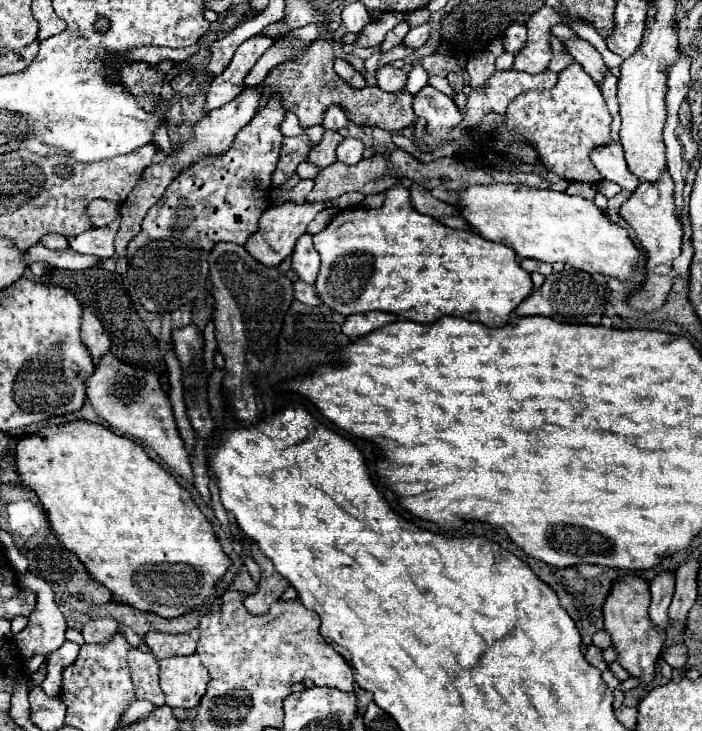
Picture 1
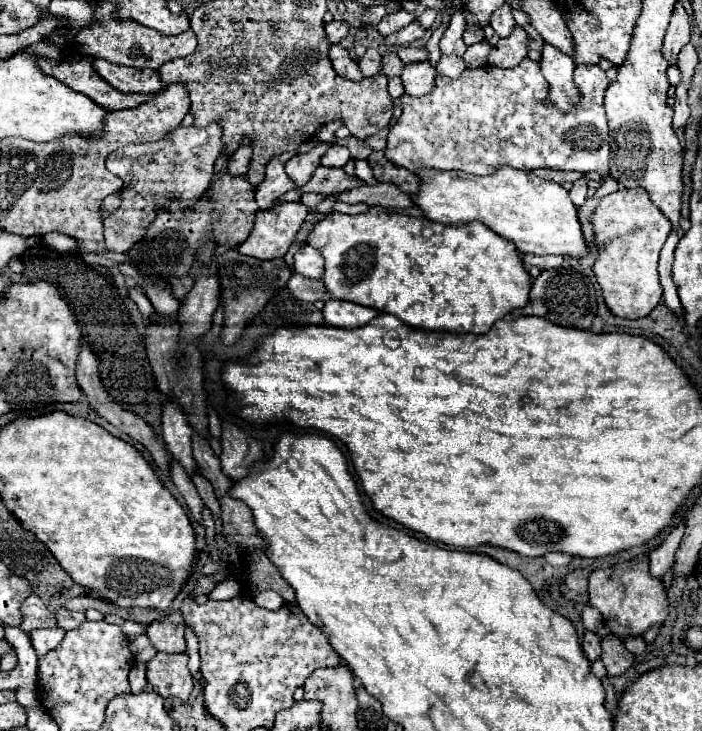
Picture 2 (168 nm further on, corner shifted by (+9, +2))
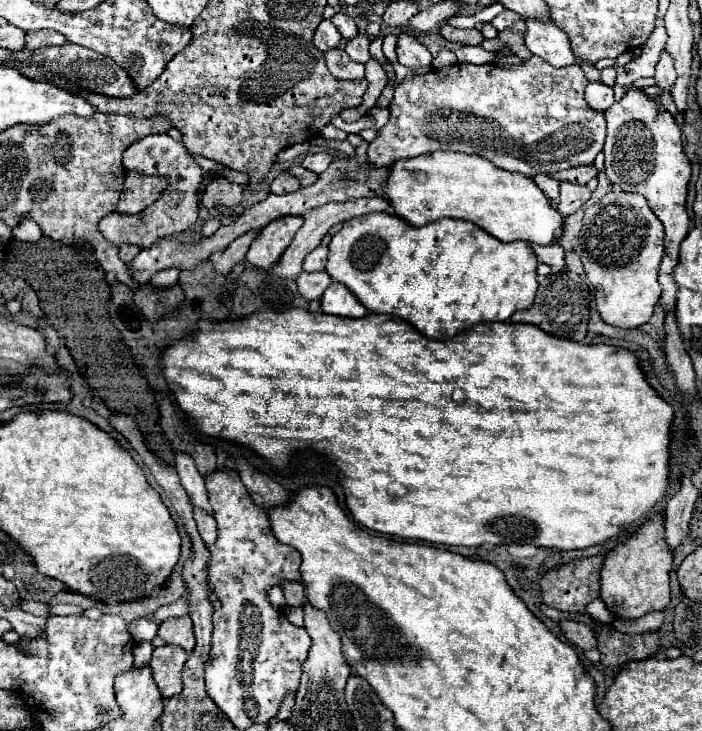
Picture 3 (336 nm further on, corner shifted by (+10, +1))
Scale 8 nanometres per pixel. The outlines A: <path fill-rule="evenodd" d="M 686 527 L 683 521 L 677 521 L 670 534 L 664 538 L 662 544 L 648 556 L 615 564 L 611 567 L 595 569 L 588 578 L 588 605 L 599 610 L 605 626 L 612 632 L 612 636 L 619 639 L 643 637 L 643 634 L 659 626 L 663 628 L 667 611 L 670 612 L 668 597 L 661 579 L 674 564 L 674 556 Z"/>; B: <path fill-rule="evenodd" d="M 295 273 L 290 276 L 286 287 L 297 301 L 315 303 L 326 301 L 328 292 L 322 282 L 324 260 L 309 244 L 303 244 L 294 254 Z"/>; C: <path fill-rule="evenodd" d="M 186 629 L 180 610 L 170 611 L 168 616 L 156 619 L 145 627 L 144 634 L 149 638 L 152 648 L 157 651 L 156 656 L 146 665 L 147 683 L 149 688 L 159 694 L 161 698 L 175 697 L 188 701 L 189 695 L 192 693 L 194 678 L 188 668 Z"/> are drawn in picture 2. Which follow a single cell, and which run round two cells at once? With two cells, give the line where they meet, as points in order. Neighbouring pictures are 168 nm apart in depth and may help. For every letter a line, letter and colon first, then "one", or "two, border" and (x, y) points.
A: two, border (648, 556), (647, 571), (653, 577), (660, 580)
B: two, border (295, 273), (300, 273), (304, 277), (321, 279)
C: two, border (157, 653), (159, 651), (165, 653), (185, 653)

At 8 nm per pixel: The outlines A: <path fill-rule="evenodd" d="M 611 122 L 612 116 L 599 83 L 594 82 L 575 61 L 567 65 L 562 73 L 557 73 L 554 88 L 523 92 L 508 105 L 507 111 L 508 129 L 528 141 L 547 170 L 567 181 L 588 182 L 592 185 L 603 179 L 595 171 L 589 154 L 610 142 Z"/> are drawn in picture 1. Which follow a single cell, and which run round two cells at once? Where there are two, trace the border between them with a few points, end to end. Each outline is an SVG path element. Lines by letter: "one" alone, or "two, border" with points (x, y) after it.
A: one

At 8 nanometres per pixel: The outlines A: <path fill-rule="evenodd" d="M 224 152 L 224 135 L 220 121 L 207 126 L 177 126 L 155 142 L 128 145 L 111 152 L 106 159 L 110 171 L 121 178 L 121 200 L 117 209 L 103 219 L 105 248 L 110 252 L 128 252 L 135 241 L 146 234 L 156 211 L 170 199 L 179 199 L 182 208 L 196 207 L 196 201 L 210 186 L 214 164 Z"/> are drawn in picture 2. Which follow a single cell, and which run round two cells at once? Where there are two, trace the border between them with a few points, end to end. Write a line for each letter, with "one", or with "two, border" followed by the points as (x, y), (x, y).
A: one

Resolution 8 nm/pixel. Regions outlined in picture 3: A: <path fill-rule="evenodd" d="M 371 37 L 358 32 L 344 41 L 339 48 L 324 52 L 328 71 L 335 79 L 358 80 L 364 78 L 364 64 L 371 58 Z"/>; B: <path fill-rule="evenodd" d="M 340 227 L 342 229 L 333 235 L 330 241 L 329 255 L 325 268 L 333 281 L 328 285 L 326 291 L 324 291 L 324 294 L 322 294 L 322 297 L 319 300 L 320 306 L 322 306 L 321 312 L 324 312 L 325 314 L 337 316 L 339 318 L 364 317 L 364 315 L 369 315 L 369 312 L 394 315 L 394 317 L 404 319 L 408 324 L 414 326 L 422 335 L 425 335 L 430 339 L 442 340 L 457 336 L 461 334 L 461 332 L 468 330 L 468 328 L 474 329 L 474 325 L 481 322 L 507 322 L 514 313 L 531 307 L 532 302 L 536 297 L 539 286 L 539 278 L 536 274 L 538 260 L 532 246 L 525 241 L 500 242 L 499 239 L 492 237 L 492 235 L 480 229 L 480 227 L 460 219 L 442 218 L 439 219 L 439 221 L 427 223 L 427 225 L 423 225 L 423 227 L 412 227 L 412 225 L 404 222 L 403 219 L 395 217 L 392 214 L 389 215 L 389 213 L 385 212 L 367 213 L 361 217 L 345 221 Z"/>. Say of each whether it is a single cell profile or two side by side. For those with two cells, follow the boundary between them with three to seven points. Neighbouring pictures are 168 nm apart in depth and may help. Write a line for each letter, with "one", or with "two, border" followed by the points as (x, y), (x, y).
A: two, border (342, 46), (354, 60), (363, 64)
B: two, border (333, 280), (338, 280), (350, 290), (368, 312)

